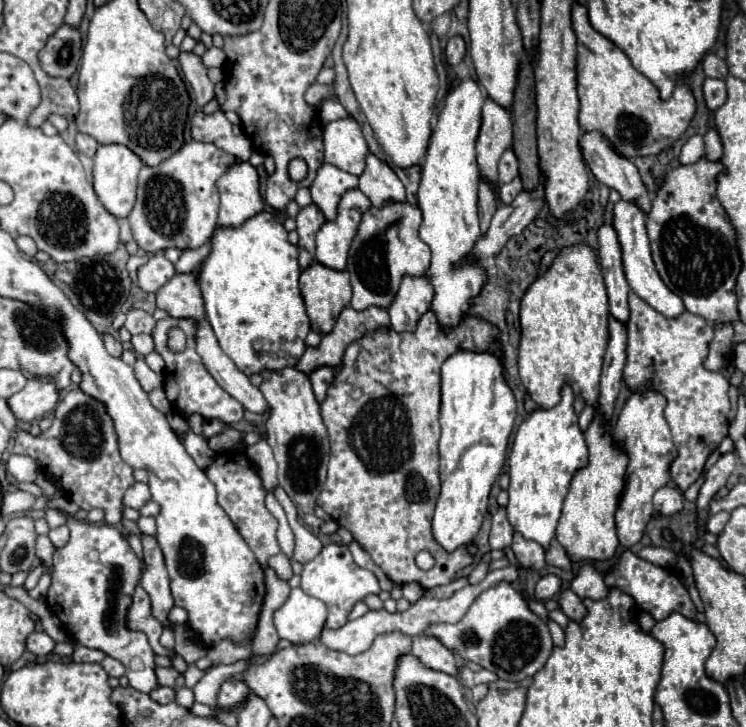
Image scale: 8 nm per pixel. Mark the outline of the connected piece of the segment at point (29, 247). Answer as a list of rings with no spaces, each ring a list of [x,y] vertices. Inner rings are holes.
[[[19,236],[15,242],[17,242],[17,248],[19,248],[25,256],[35,258],[35,254],[37,254],[37,246],[35,246],[35,242],[33,242],[29,236]]]

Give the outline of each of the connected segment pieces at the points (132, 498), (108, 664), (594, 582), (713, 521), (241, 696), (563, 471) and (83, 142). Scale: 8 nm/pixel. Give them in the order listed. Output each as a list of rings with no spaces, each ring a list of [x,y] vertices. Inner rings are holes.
[[[137,482],[135,486],[131,486],[125,496],[123,496],[123,504],[125,506],[131,506],[135,510],[139,510],[141,506],[145,506],[147,502],[151,500],[151,492],[149,492],[149,486],[147,484],[141,484]]]
[[[105,658],[103,662],[101,662],[101,666],[105,668],[105,672],[109,674],[109,676],[113,676],[113,678],[121,678],[123,674],[125,674],[125,670],[123,670],[123,664],[119,662],[119,660],[115,660],[115,658]]]
[[[585,564],[579,570],[579,574],[571,582],[571,590],[579,598],[591,598],[591,600],[601,600],[609,592],[609,588],[603,582],[603,576],[599,572],[595,572],[595,568],[591,564]]]
[[[719,512],[719,514],[713,514],[713,516],[709,518],[709,522],[707,522],[707,530],[709,530],[711,534],[719,536],[719,534],[723,532],[723,528],[725,528],[727,520],[729,520],[729,514],[727,514],[727,512]]]
[[[225,680],[221,686],[219,694],[219,704],[221,708],[233,710],[233,708],[243,708],[243,700],[247,700],[247,684],[241,680]]]
[[[569,386],[561,392],[561,402],[551,410],[537,408],[519,426],[509,452],[509,504],[507,518],[515,532],[525,540],[535,540],[545,550],[555,538],[555,528],[561,518],[561,506],[567,496],[571,478],[579,468],[587,466],[589,454],[585,436],[577,426],[573,412],[573,392]]]
[[[77,134],[77,148],[87,154],[87,156],[95,156],[95,150],[97,150],[97,140],[93,136],[87,136],[87,134]]]

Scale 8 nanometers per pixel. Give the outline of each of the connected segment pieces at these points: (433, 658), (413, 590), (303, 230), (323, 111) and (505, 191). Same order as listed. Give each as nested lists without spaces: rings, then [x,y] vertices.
[[[415,636],[413,638],[413,652],[419,662],[431,670],[447,672],[449,676],[457,676],[457,662],[451,650],[447,650],[439,640],[433,636]]]
[[[417,582],[405,584],[405,586],[403,586],[403,596],[413,604],[413,602],[419,600],[419,596],[423,596],[423,588],[421,588]]]
[[[311,204],[307,208],[301,208],[297,216],[297,232],[299,232],[299,266],[301,270],[309,268],[315,262],[315,234],[325,224],[325,218],[321,210]]]
[[[323,100],[321,102],[321,108],[319,108],[319,120],[323,124],[327,122],[333,122],[333,120],[341,120],[341,118],[349,118],[349,112],[335,100]]]
[[[515,178],[513,182],[509,182],[509,184],[501,184],[501,186],[499,186],[499,198],[501,198],[503,204],[511,204],[511,202],[515,200],[515,196],[517,196],[521,190],[523,190],[521,180]]]

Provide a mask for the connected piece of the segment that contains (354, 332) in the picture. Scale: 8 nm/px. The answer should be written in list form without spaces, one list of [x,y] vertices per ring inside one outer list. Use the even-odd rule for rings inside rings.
[[[351,306],[345,308],[339,316],[339,320],[335,322],[333,332],[325,334],[321,338],[319,348],[307,348],[303,358],[297,364],[299,372],[305,372],[307,376],[323,366],[329,368],[341,368],[341,360],[343,360],[343,352],[345,348],[363,338],[369,332],[375,332],[379,328],[389,328],[389,314],[383,308],[367,308],[367,310],[353,310]]]

